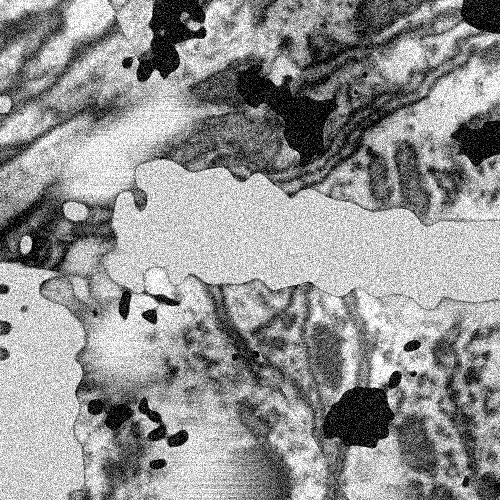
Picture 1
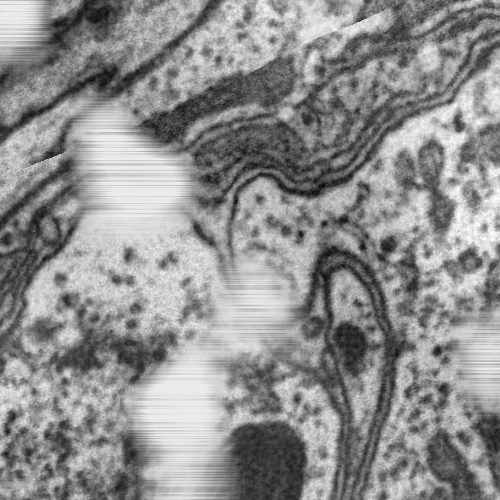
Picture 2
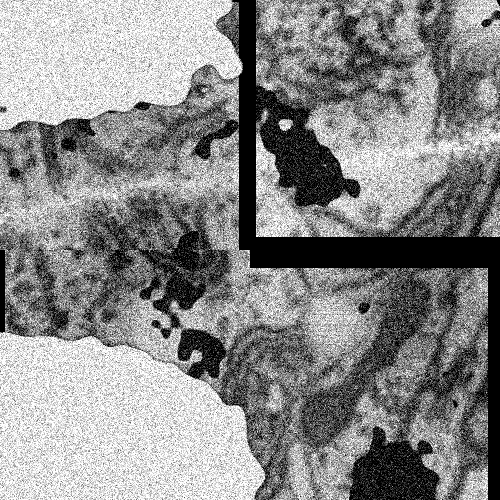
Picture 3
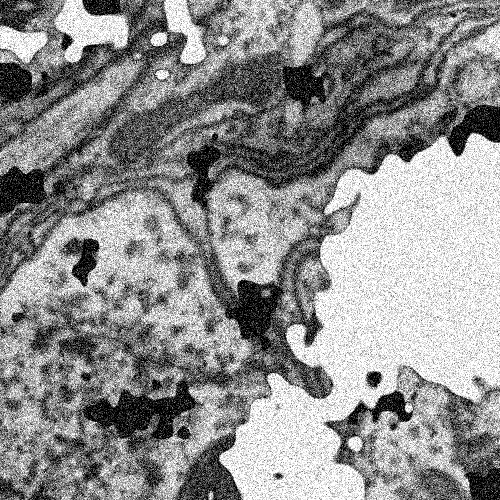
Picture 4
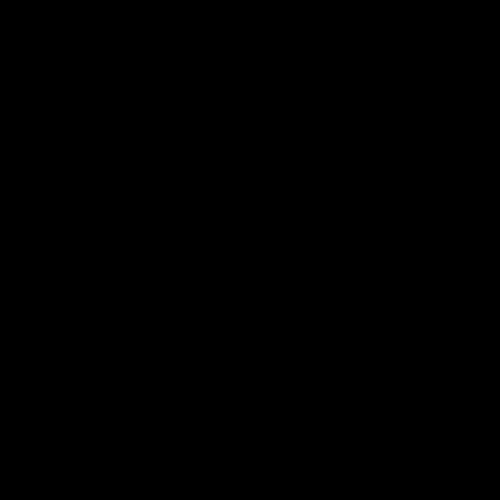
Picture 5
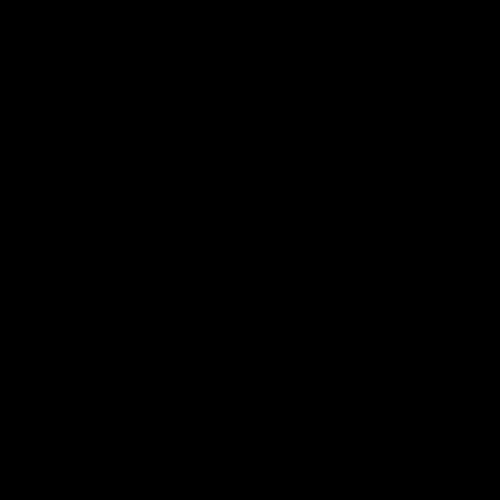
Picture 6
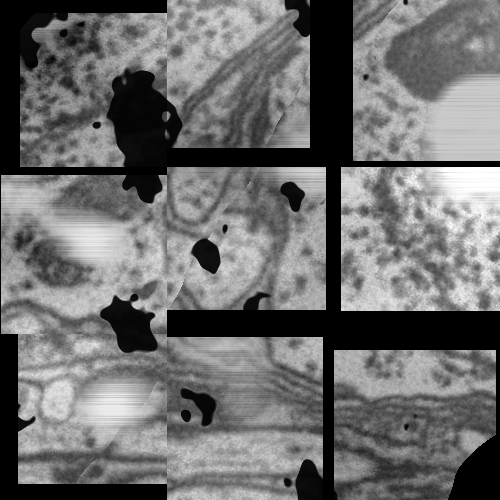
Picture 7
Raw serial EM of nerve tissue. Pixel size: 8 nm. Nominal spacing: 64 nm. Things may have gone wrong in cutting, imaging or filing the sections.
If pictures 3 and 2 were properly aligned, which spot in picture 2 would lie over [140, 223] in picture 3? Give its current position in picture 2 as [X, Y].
[357, 314]

